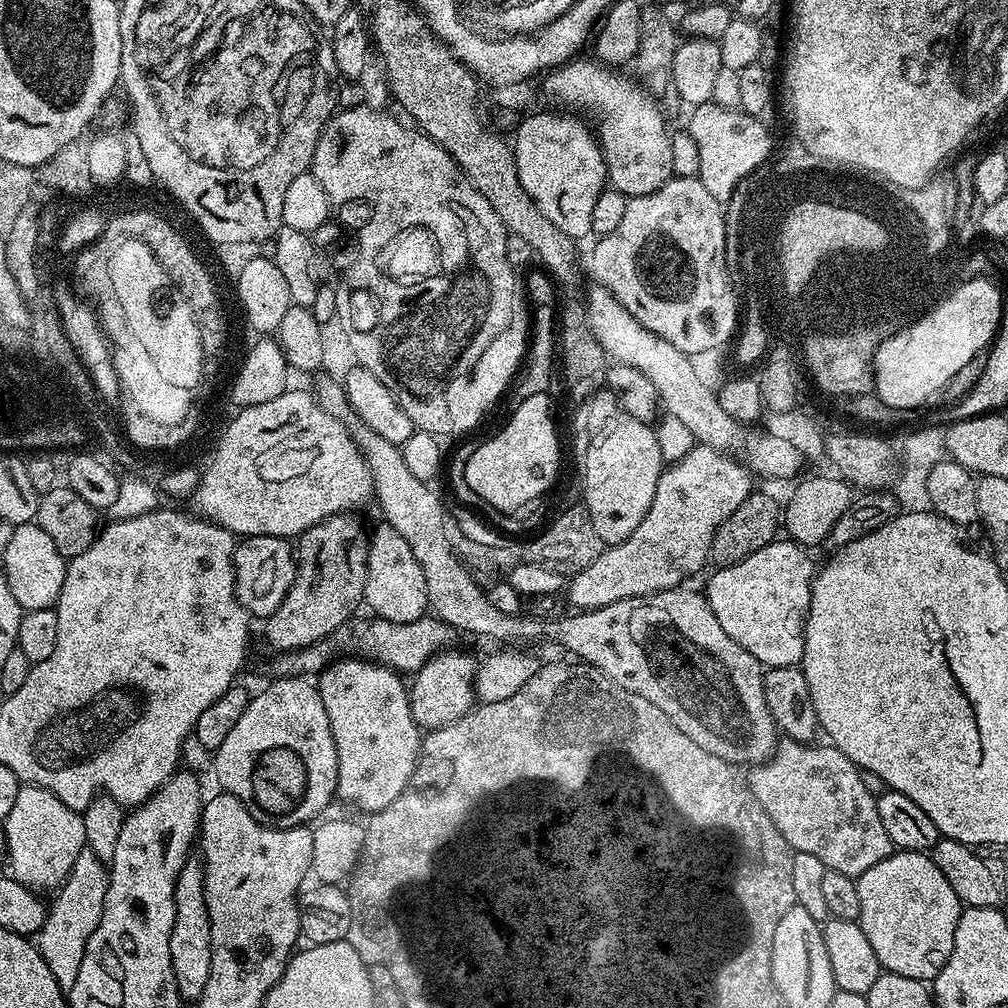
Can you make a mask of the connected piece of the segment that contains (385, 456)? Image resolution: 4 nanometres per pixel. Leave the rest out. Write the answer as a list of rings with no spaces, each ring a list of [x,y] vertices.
[[[339,379],[336,380],[320,380],[314,387],[314,395],[316,400],[322,406],[322,410],[326,410],[334,418],[338,418],[348,427],[348,433],[352,435],[352,441],[360,447],[360,453],[364,456],[366,466],[372,475],[372,491],[374,493],[375,503],[380,503],[380,512],[383,523],[388,524],[394,530],[398,530],[398,534],[402,534],[402,539],[410,545],[410,550],[414,554],[414,558],[418,558],[418,566],[422,566],[422,578],[426,578],[426,598],[428,599],[428,607],[431,615],[435,619],[440,620],[443,624],[448,624],[457,633],[469,632],[472,636],[481,636],[484,640],[502,640],[510,644],[514,640],[536,640],[545,632],[550,639],[556,644],[561,644],[564,648],[569,648],[573,652],[577,661],[594,666],[598,670],[602,670],[602,674],[606,674],[606,678],[610,678],[618,686],[622,686],[622,690],[630,690],[630,694],[638,694],[638,698],[646,698],[646,702],[654,702],[654,706],[658,706],[658,710],[662,710],[666,714],[666,718],[670,718],[670,722],[674,722],[674,726],[678,726],[678,730],[682,730],[682,734],[686,734],[686,738],[690,738],[690,742],[698,742],[698,746],[702,746],[702,750],[706,750],[710,754],[714,754],[718,758],[722,758],[727,764],[733,766],[741,766],[740,764],[748,764],[747,766],[755,766],[763,764],[764,761],[772,757],[772,753],[776,751],[778,743],[778,729],[772,720],[770,714],[770,706],[766,706],[766,690],[764,689],[765,669],[754,658],[754,654],[750,654],[750,650],[742,650],[742,646],[738,646],[738,642],[734,642],[734,638],[730,638],[730,634],[726,634],[726,630],[722,630],[722,626],[718,622],[718,618],[714,618],[714,610],[710,610],[708,605],[708,597],[703,591],[691,592],[688,586],[679,588],[671,588],[670,590],[662,590],[654,594],[646,594],[645,596],[635,596],[634,598],[622,598],[622,602],[610,602],[610,606],[602,606],[601,608],[589,608],[587,610],[577,611],[576,616],[564,616],[561,620],[552,620],[545,626],[536,616],[527,616],[521,614],[514,616],[512,614],[502,614],[502,610],[494,607],[494,602],[490,602],[487,591],[476,585],[471,574],[464,569],[465,561],[458,556],[454,547],[450,546],[449,540],[445,539],[445,515],[446,508],[440,505],[438,497],[432,493],[433,485],[431,483],[414,478],[414,474],[410,474],[410,469],[406,466],[406,458],[402,458],[400,448],[397,445],[386,442],[386,438],[382,438],[379,434],[374,434],[374,430],[370,430],[370,426],[366,426],[358,418],[358,414],[350,406],[350,402],[344,393],[344,385]]]

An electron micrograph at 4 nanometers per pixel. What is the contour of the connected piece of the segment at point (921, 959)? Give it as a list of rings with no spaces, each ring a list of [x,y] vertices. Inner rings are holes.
[[[893,851],[878,866],[870,866],[866,874],[855,877],[855,882],[862,902],[858,923],[878,954],[881,969],[902,974],[902,978],[935,981],[954,950],[954,930],[958,930],[962,905],[931,855]]]

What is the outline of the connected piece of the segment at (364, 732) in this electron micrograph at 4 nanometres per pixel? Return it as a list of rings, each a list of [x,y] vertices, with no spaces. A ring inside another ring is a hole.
[[[337,658],[319,673],[318,687],[322,706],[326,706],[326,718],[330,718],[330,734],[334,734],[338,754],[336,796],[361,808],[364,814],[380,812],[412,784],[416,759],[420,757],[422,729],[411,716],[405,677],[384,664],[375,664],[373,660]]]

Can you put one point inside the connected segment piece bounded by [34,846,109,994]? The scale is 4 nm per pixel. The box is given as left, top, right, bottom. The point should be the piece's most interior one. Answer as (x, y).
(74, 914)

